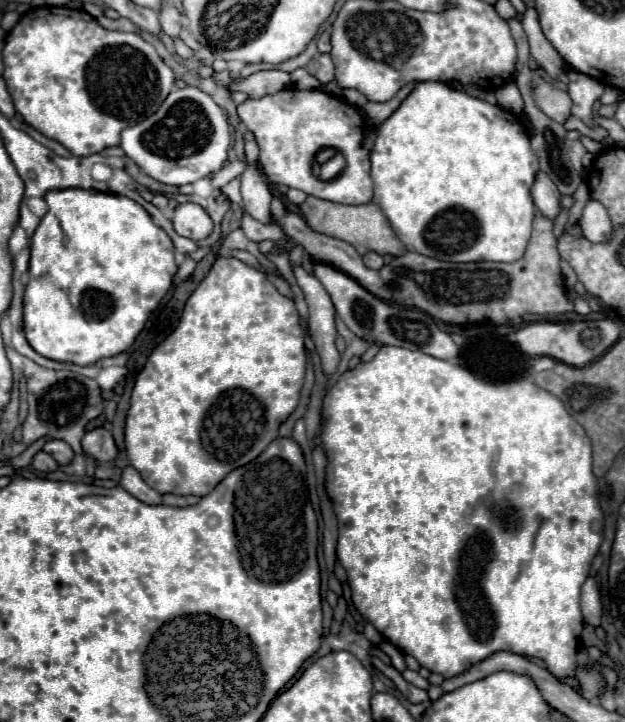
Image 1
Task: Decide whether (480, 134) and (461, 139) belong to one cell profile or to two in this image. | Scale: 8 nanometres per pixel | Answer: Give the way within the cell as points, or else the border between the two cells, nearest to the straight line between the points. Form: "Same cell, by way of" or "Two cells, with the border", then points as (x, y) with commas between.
Same cell, by way of (470, 137)

